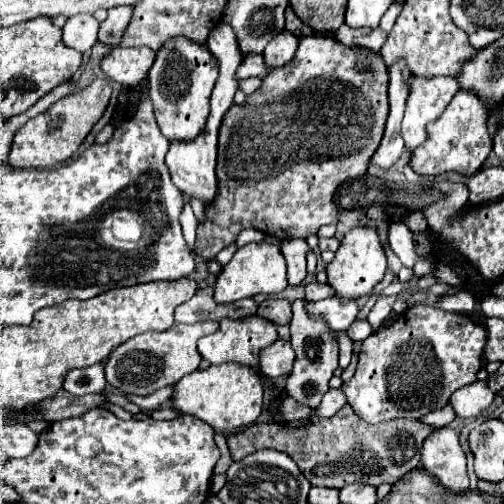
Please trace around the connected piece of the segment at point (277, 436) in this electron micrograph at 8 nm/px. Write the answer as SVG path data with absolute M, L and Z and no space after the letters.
M345 404L331 418L309 418L297 422L257 422L241 432L229 434L227 444L233 452L233 460L259 448L275 448L287 452L311 486L343 488L345 484L395 484L407 472L413 472L421 462L421 448L427 436L433 434L433 426L421 420L387 420L381 424L369 424L361 420L349 404Z

